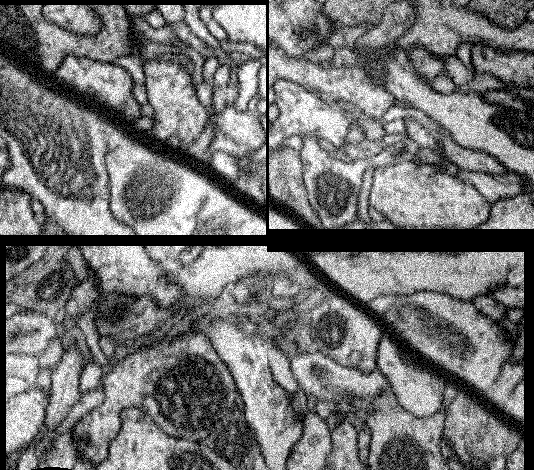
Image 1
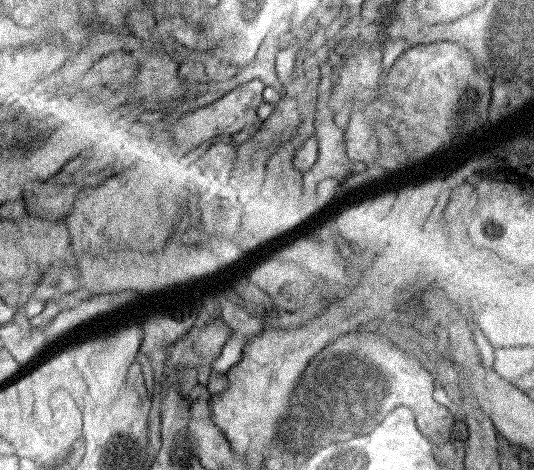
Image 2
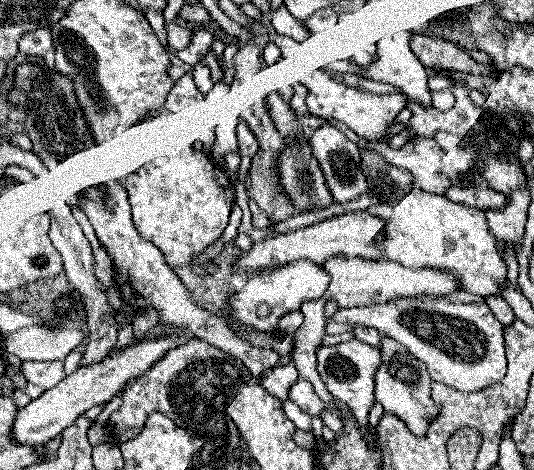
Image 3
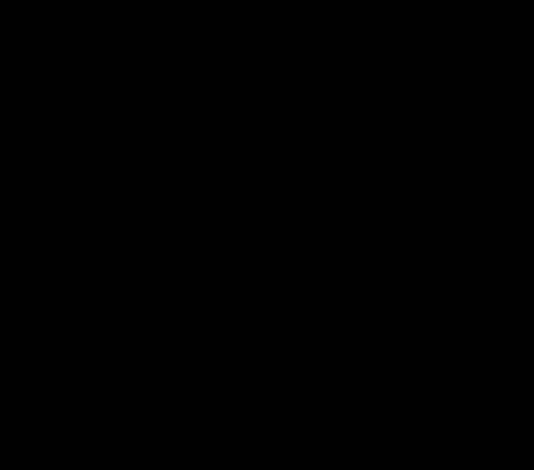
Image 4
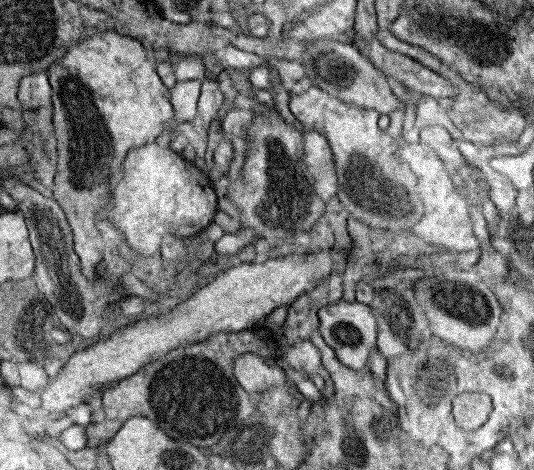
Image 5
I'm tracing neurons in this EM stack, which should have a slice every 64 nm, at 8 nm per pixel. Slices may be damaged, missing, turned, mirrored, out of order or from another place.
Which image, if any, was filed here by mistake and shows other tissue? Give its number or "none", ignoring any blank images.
none

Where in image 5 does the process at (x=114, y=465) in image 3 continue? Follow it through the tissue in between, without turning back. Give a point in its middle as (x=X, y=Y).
(x=84, y=460)

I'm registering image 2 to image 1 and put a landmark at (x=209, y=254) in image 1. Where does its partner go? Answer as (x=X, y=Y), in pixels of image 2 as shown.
(x=331, y=254)

